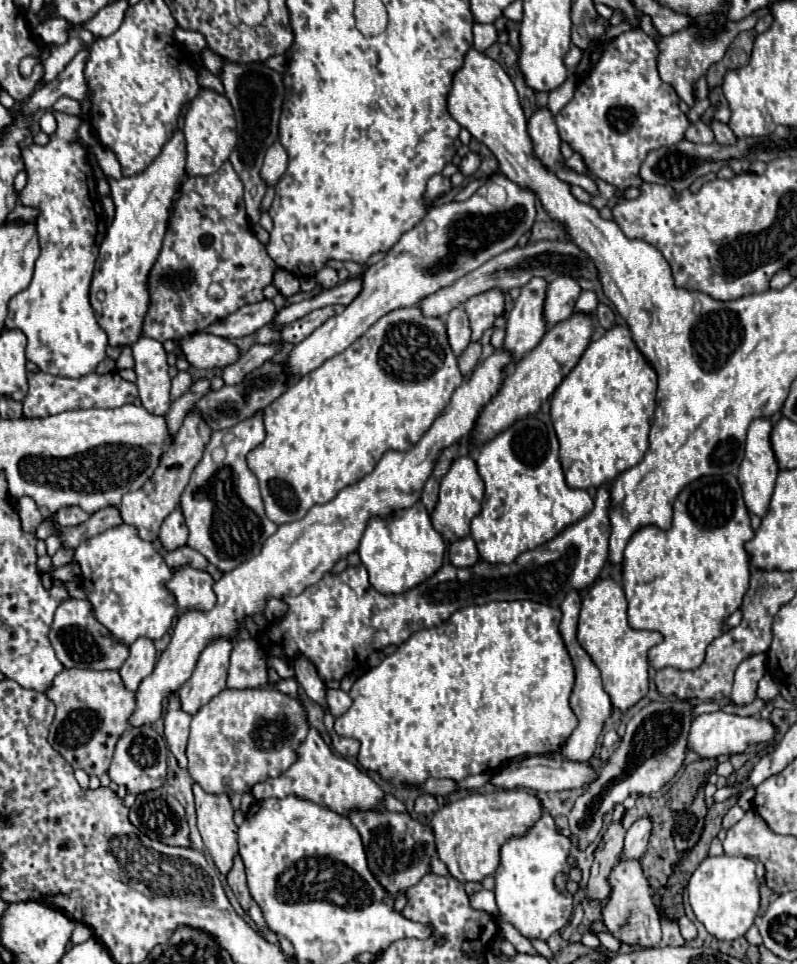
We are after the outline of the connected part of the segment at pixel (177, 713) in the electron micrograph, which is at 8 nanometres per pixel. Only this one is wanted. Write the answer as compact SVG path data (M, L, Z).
M172 693L168 697L168 709L164 713L164 735L166 735L170 751L174 753L174 757L178 759L178 763L182 767L186 767L184 749L186 749L186 741L188 741L190 721L192 721L192 715L182 709L180 695Z

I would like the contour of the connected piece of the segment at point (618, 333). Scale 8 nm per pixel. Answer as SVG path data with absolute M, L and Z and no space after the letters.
M616 325L588 345L578 365L564 377L550 401L550 417L560 441L560 461L570 487L588 489L606 485L642 459L648 447L648 431L656 409L656 387L658 375L638 351L628 327Z

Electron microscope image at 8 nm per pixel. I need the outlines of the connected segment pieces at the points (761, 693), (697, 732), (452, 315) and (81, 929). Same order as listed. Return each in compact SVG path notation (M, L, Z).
M764 675L764 677L760 679L760 683L758 683L758 697L770 701L770 699L774 699L778 693L780 693L780 683L776 683L770 675Z
M716 711L716 713L698 715L698 717L692 719L690 733L688 733L688 747L694 753L698 753L700 757L718 759L718 757L728 757L728 755L742 753L750 743L772 741L774 735L776 735L776 729L768 719L740 717L740 715L730 715L730 713L724 713L724 711Z
M456 307L454 311L448 313L446 327L448 327L448 339L450 339L450 345L452 345L452 351L456 355L460 355L468 347L470 333L472 333L468 313L464 311L464 307Z
M78 923L78 925L76 925L76 929L74 929L74 933L70 935L70 943L72 943L72 945L80 945L80 943L88 941L90 937L92 937L92 931L90 931L90 927L86 927L86 925Z

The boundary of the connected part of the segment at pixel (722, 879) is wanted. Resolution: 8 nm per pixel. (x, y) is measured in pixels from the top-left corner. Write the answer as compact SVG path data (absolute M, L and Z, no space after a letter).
M706 857L698 869L692 873L688 883L690 907L696 919L706 927L710 935L720 941L734 941L742 937L754 923L754 917L760 907L758 881L756 881L756 865L746 857Z

